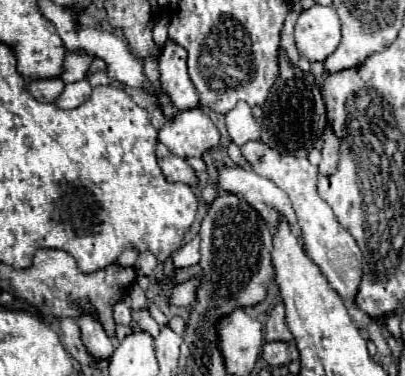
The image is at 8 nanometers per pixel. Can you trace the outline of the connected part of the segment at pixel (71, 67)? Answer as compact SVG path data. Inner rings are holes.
M68 52L66 58L64 58L64 68L62 68L62 74L60 74L60 80L70 84L70 82L78 82L86 76L86 70L90 66L92 58L86 56L86 54L80 54L80 52Z

